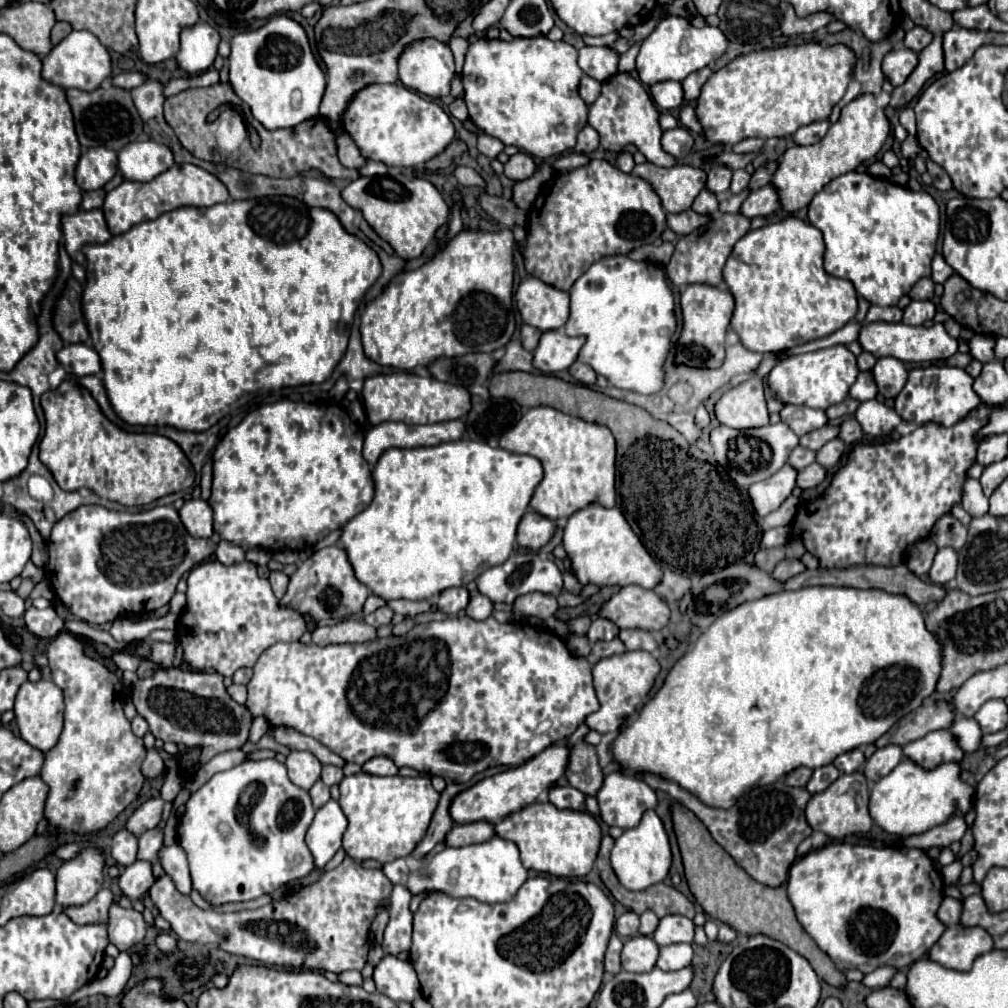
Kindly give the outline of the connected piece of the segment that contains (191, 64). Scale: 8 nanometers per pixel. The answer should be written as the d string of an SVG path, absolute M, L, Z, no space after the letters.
M195 23L181 33L181 49L177 53L177 65L189 75L201 75L207 71L218 55L219 33L207 23Z

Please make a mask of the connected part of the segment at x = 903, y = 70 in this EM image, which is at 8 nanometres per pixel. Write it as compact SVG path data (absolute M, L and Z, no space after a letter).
M913 49L889 51L887 57L883 59L883 73L893 85L901 85L917 67L917 63L919 63L919 53Z

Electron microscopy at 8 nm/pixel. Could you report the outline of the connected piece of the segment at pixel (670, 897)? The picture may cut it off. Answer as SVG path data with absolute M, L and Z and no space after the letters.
M605 835L601 841L601 849L599 849L599 857L597 857L595 865L599 869L601 881L605 883L605 887L611 891L611 895L621 905L625 905L629 911L633 911L637 915L641 915L645 911L653 911L657 917L663 917L669 913L679 913L679 915L685 915L689 919L695 917L693 903L683 893L679 893L675 887L669 887L665 883L657 883L645 891L625 889L617 881L617 877L611 869L611 863L609 863L611 847L613 847L613 839L609 835Z

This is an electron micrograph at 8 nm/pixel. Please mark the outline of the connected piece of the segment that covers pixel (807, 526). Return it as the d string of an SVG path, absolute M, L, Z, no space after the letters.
M973 411L965 421L959 421L953 427L927 423L899 441L855 445L849 453L849 461L833 475L825 497L799 507L793 521L795 537L805 543L809 553L819 557L821 567L847 567L851 563L885 567L899 565L903 561L905 547L925 539L939 515L949 513L951 507L961 501L961 487L967 479L967 469L975 461L975 433L985 425L985 421L987 419L979 419L977 411Z

